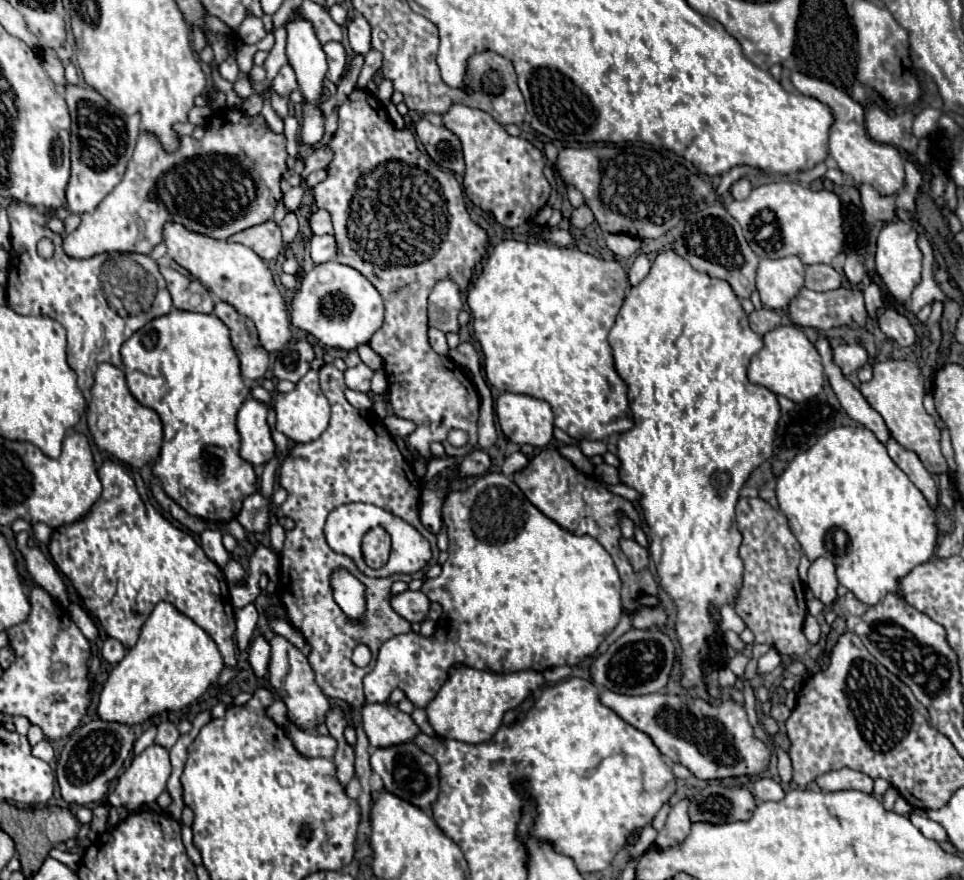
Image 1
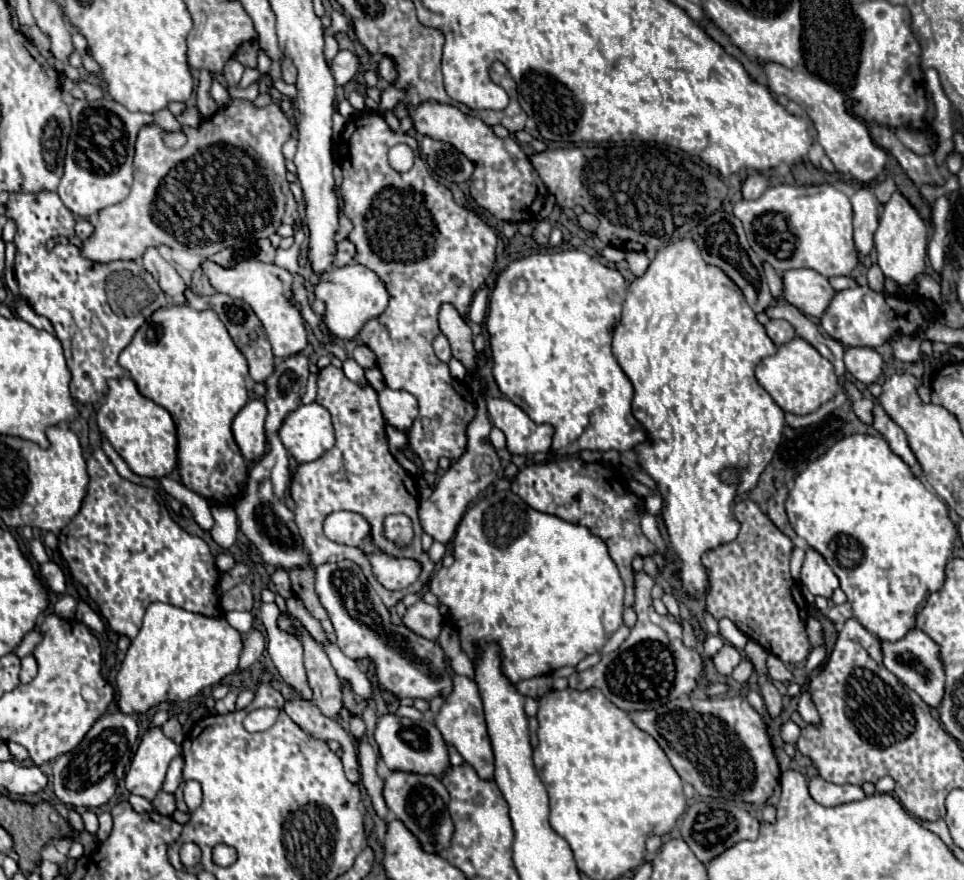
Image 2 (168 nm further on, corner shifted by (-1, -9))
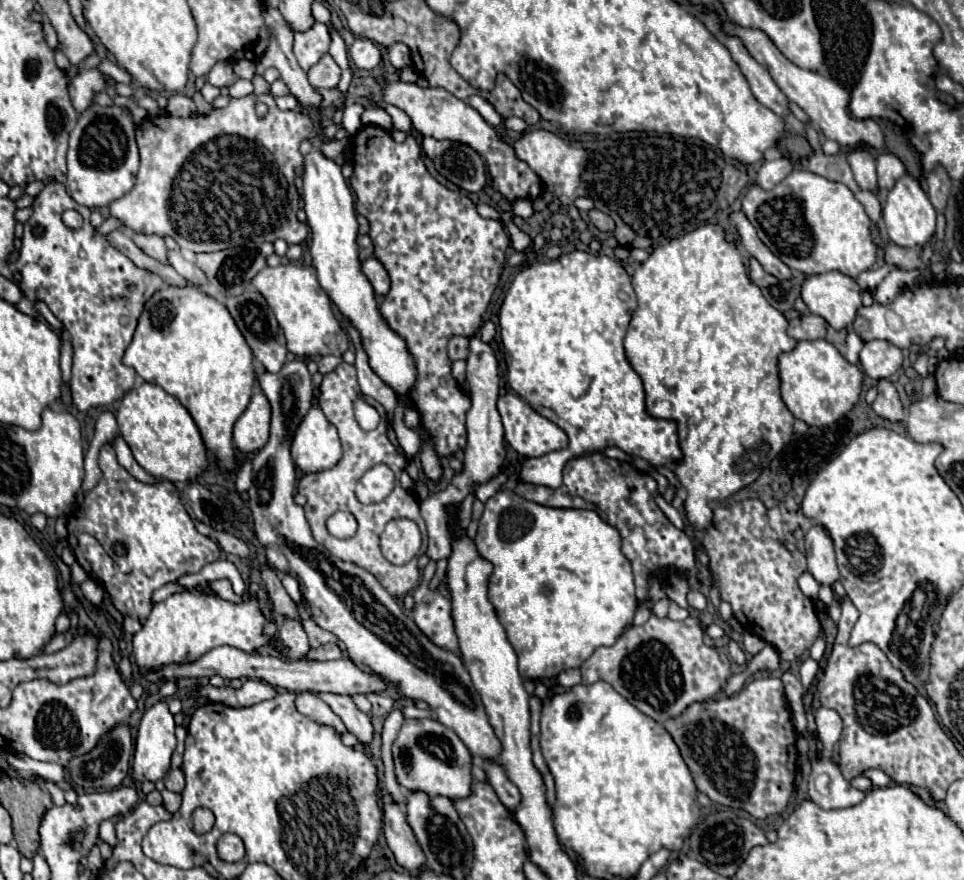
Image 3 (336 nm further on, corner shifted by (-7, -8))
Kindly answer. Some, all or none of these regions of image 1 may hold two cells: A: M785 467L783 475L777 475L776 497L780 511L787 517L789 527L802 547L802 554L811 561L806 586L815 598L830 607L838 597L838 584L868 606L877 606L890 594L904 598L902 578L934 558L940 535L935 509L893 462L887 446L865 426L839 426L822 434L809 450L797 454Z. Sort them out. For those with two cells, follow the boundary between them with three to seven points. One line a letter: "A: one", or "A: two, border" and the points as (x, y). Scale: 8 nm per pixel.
A: two, border (811, 561), (819, 556), (829, 558), (833, 562), (838, 583)

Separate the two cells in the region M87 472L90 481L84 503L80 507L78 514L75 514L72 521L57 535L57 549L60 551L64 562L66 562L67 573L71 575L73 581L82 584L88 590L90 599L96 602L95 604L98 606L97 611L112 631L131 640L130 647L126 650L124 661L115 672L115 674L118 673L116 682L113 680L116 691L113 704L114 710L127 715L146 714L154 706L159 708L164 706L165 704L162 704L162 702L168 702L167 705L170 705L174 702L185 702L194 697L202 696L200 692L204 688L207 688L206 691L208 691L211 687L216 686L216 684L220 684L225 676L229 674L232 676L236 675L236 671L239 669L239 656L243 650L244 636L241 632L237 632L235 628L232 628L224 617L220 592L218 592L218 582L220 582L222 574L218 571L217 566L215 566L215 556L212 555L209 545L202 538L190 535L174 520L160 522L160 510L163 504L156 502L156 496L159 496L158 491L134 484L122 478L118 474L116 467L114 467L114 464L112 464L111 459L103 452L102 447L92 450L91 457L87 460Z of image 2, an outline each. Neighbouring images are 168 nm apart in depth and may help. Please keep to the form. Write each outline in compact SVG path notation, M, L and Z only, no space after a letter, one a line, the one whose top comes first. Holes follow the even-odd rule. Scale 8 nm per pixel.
M102 447L92 450L91 457L87 460L87 472L90 481L84 503L78 514L75 514L72 521L57 535L57 549L66 562L67 573L73 581L88 590L90 599L98 606L97 611L112 631L134 640L147 607L156 602L210 618L223 617L224 611L218 592L218 582L222 574L215 566L215 556L212 555L209 545L202 538L190 535L174 520L160 522L163 504L156 502L158 491L122 478Z
M163 602L150 603L143 616L140 630L131 640L126 650L124 661L116 670L114 710L127 715L146 714L151 708L162 707L176 702L185 702L194 697L202 696L202 690L220 684L221 680L229 674L234 676L239 669L239 656L243 650L244 636L232 628L226 618L210 618L201 614L187 612Z

